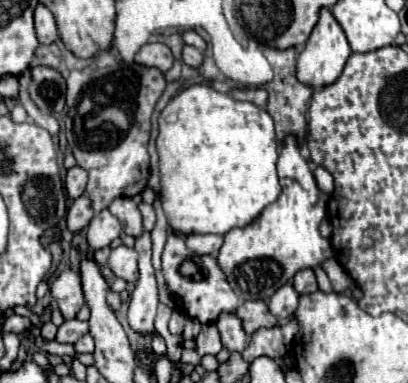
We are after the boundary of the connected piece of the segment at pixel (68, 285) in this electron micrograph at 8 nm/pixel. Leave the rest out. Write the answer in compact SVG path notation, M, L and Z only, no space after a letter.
M64 270L60 276L52 282L50 286L54 304L60 308L62 316L66 320L76 318L78 310L84 306L84 294L82 294L82 284L80 276L74 270Z

